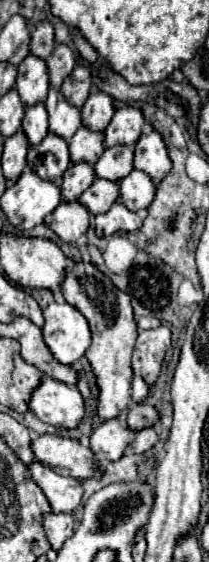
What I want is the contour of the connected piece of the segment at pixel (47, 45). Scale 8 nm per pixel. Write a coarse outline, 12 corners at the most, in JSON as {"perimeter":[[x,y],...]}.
{"perimeter":[[54,25],[34,27],[30,53],[46,59],[54,49]]}

